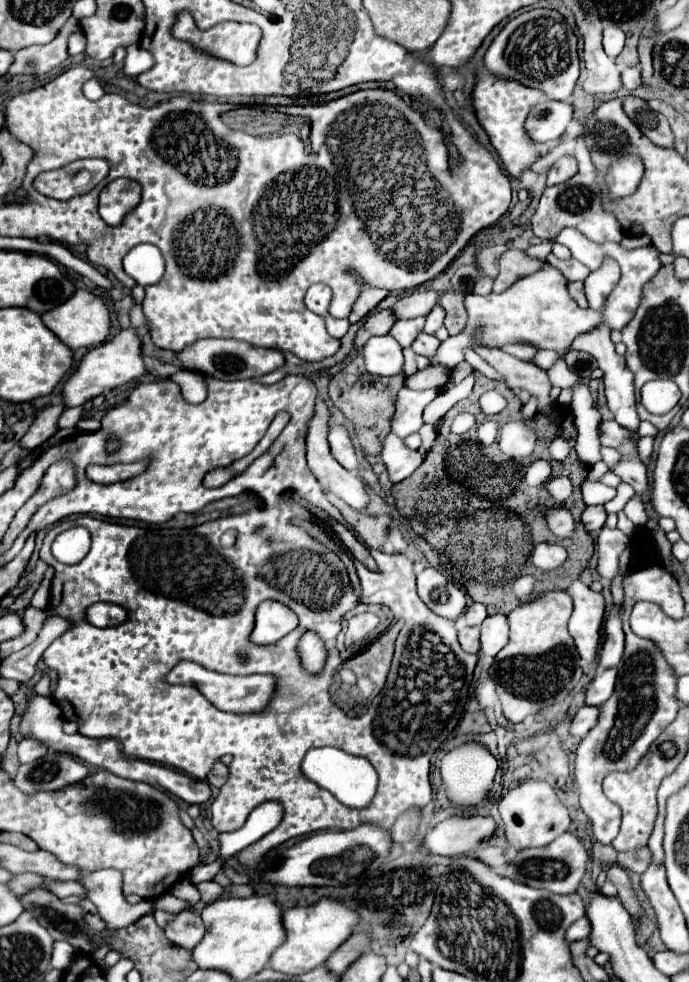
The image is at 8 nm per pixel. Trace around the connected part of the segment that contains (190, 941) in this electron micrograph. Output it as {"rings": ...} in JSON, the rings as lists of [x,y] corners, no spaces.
{"rings":[[[180,911],[164,929],[166,937],[172,943],[178,943],[178,947],[186,947],[188,951],[196,947],[196,943],[204,937],[204,925],[198,915],[192,911]]]}

